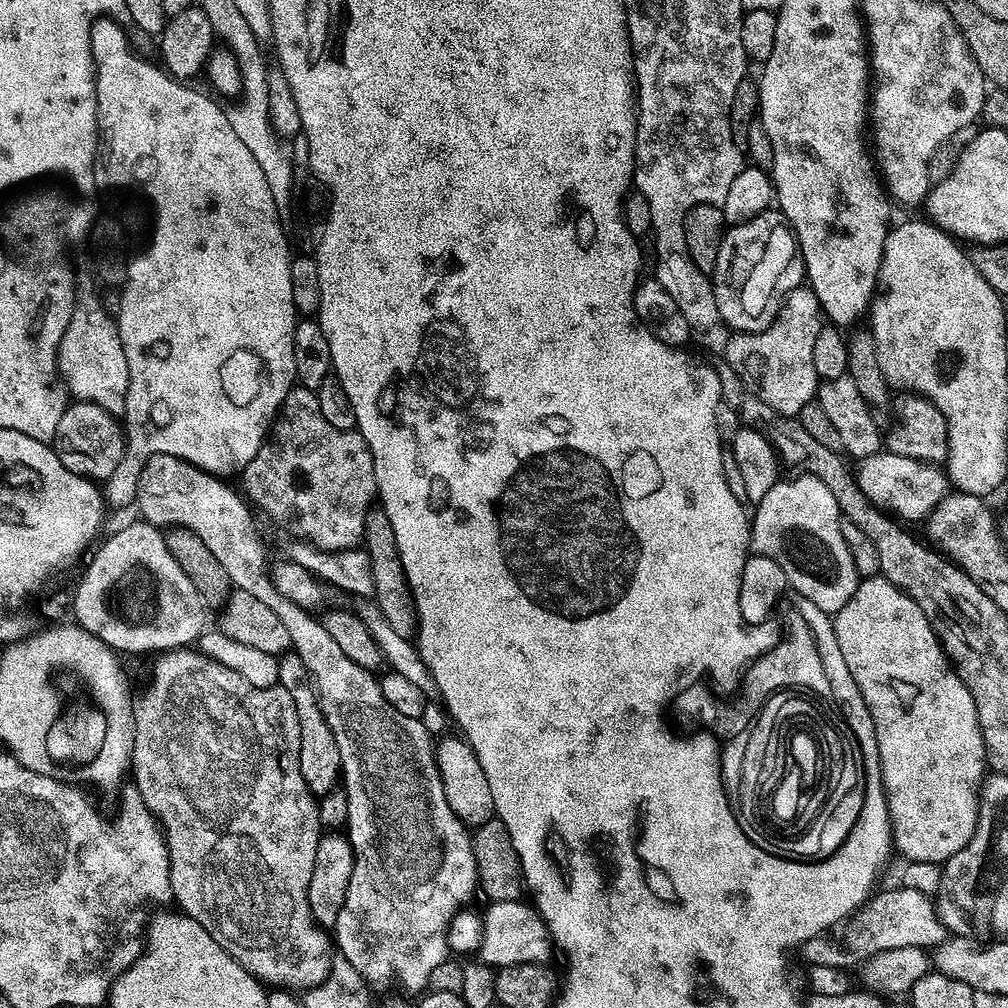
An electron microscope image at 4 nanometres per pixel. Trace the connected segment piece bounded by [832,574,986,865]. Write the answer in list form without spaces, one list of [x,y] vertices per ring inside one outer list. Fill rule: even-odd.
[[[882,575],[870,576],[861,579],[856,585],[854,594],[842,610],[834,614],[832,629],[838,638],[838,650],[842,650],[842,658],[846,658],[846,667],[849,668],[854,682],[864,699],[864,705],[870,710],[874,730],[876,731],[876,745],[878,746],[878,758],[880,759],[880,778],[884,781],[884,791],[887,797],[887,819],[891,824],[891,843],[895,851],[904,855],[905,861],[917,860],[918,862],[930,862],[943,865],[950,855],[968,844],[973,830],[976,828],[976,819],[980,817],[980,797],[978,795],[978,776],[986,768],[986,749],[982,730],[978,726],[974,698],[970,698],[970,690],[958,678],[955,668],[948,662],[944,655],[944,648],[940,645],[940,639],[930,626],[926,614],[922,614],[922,606],[914,602],[914,598],[907,596],[901,588],[894,586]]]

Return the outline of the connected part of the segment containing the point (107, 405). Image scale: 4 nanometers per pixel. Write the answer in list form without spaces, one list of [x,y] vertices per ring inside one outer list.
[[[77,295],[76,305],[70,318],[70,326],[66,326],[66,334],[62,334],[62,342],[56,351],[56,370],[64,387],[77,401],[85,404],[102,406],[111,416],[120,418],[124,414],[124,395],[128,389],[128,367],[126,354],[120,337],[120,327],[106,309],[100,305],[96,296]]]

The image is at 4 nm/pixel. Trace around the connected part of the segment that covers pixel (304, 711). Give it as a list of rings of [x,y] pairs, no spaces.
[[[289,650],[279,657],[278,678],[281,688],[294,698],[294,710],[298,710],[298,726],[300,727],[300,769],[306,778],[306,784],[312,795],[323,798],[332,787],[337,787],[341,775],[340,755],[334,742],[334,734],[326,722],[320,709],[320,701],[316,698],[316,689],[312,677],[308,675],[302,658],[298,658],[295,650]]]

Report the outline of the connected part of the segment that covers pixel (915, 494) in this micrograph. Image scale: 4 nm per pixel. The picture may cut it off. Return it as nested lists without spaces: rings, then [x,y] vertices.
[[[881,450],[855,465],[854,475],[862,494],[875,506],[893,517],[923,521],[932,508],[948,495],[950,481],[937,465],[915,460],[909,454]]]

